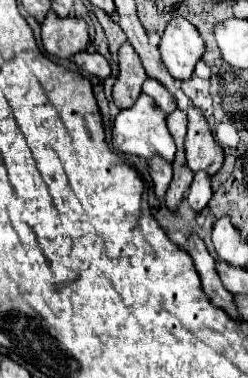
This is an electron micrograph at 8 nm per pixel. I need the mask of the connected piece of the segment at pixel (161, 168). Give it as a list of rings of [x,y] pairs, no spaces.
[[[149,158],[147,160],[147,168],[149,168],[149,174],[151,174],[151,180],[153,180],[153,188],[155,188],[155,194],[159,198],[165,198],[165,192],[169,188],[169,182],[171,182],[171,162],[163,162],[163,158]]]

